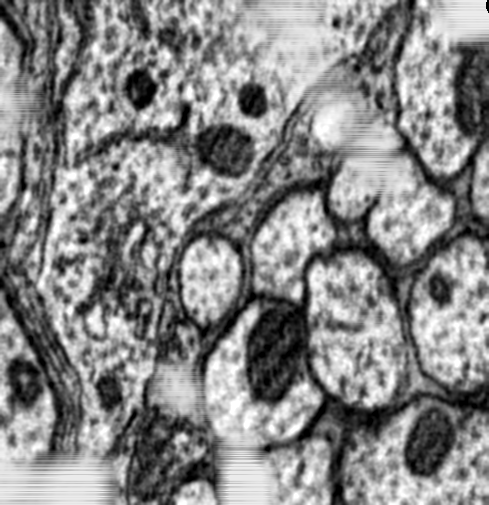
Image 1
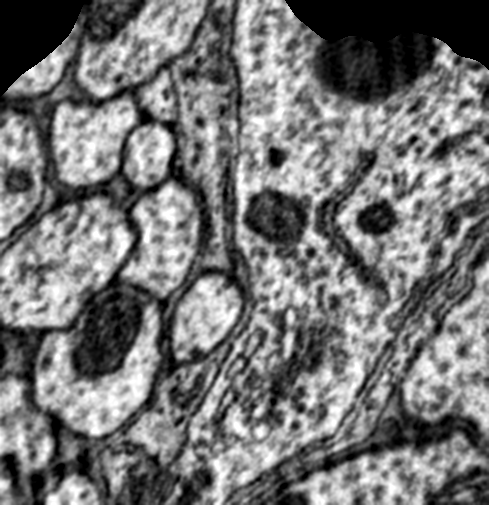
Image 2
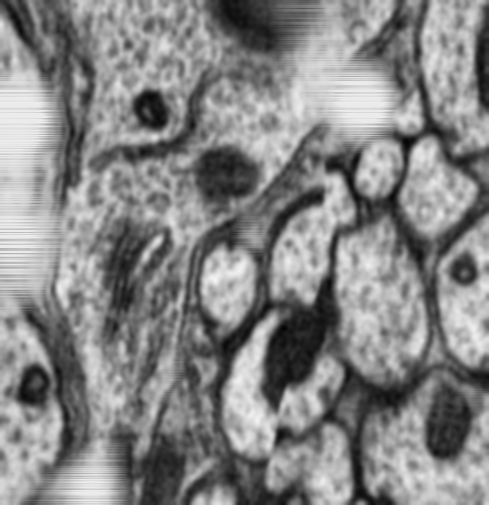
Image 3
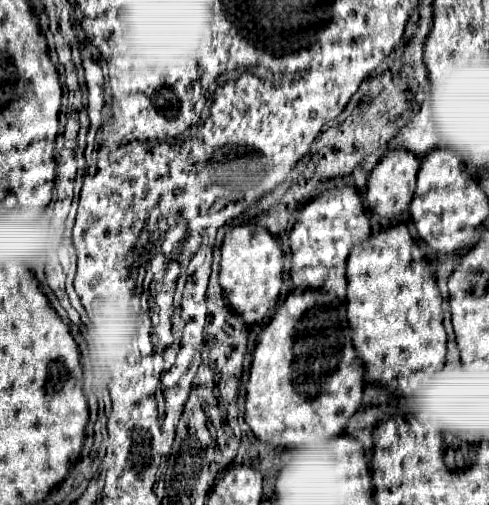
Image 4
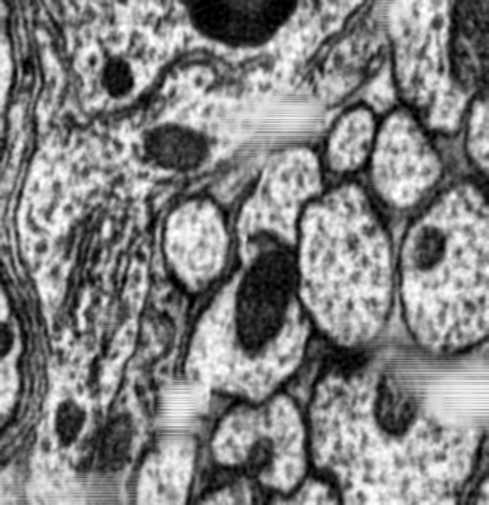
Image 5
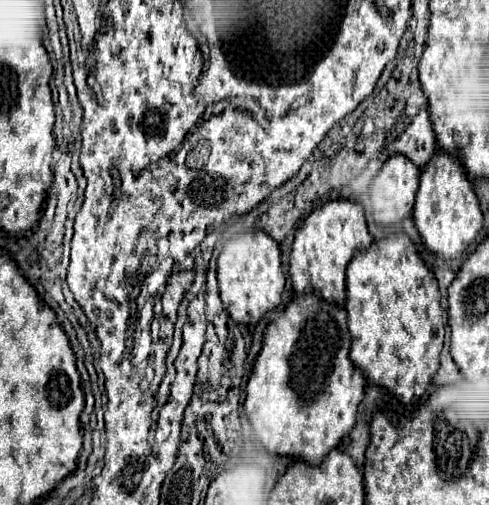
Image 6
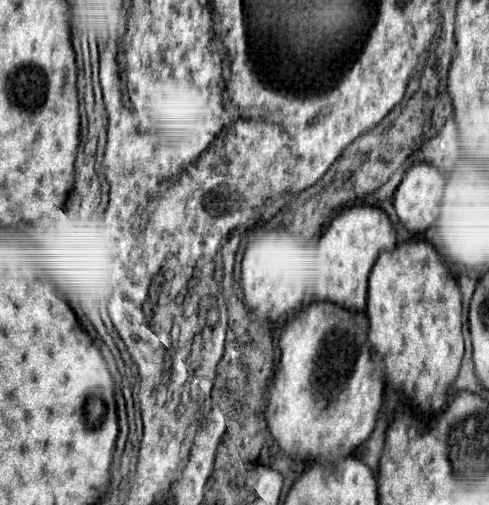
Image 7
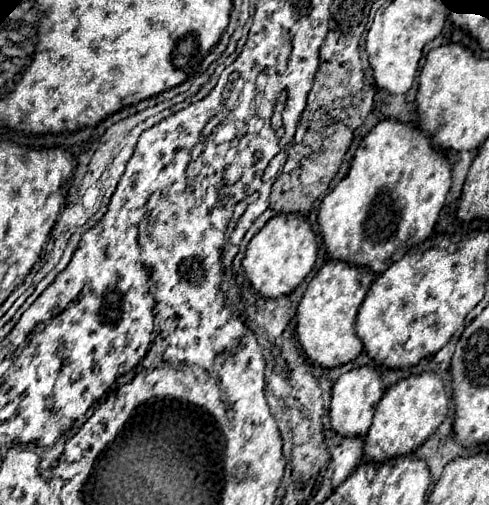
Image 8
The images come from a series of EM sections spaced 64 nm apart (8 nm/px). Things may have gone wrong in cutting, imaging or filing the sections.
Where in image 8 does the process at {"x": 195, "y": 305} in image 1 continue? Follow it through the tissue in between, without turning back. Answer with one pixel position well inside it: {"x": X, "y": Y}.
{"x": 278, "y": 259}

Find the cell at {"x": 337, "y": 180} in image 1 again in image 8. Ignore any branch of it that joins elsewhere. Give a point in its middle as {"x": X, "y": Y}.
{"x": 357, "y": 394}

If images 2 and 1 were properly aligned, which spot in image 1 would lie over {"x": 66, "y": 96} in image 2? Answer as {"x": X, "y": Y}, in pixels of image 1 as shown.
{"x": 456, "y": 191}

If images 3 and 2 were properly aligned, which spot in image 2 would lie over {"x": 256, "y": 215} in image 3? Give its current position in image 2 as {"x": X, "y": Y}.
{"x": 229, "y": 238}

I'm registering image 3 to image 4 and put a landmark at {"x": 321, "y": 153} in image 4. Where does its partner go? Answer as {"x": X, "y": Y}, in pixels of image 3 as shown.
{"x": 303, "y": 165}

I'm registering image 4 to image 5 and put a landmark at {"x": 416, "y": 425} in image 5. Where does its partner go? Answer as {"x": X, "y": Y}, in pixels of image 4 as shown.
{"x": 478, "y": 459}

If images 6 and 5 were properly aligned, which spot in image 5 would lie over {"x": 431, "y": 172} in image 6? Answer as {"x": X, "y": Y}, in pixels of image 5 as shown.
{"x": 391, "y": 119}

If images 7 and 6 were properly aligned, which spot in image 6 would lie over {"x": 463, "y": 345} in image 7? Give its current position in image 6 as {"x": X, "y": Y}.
{"x": 443, "y": 333}

